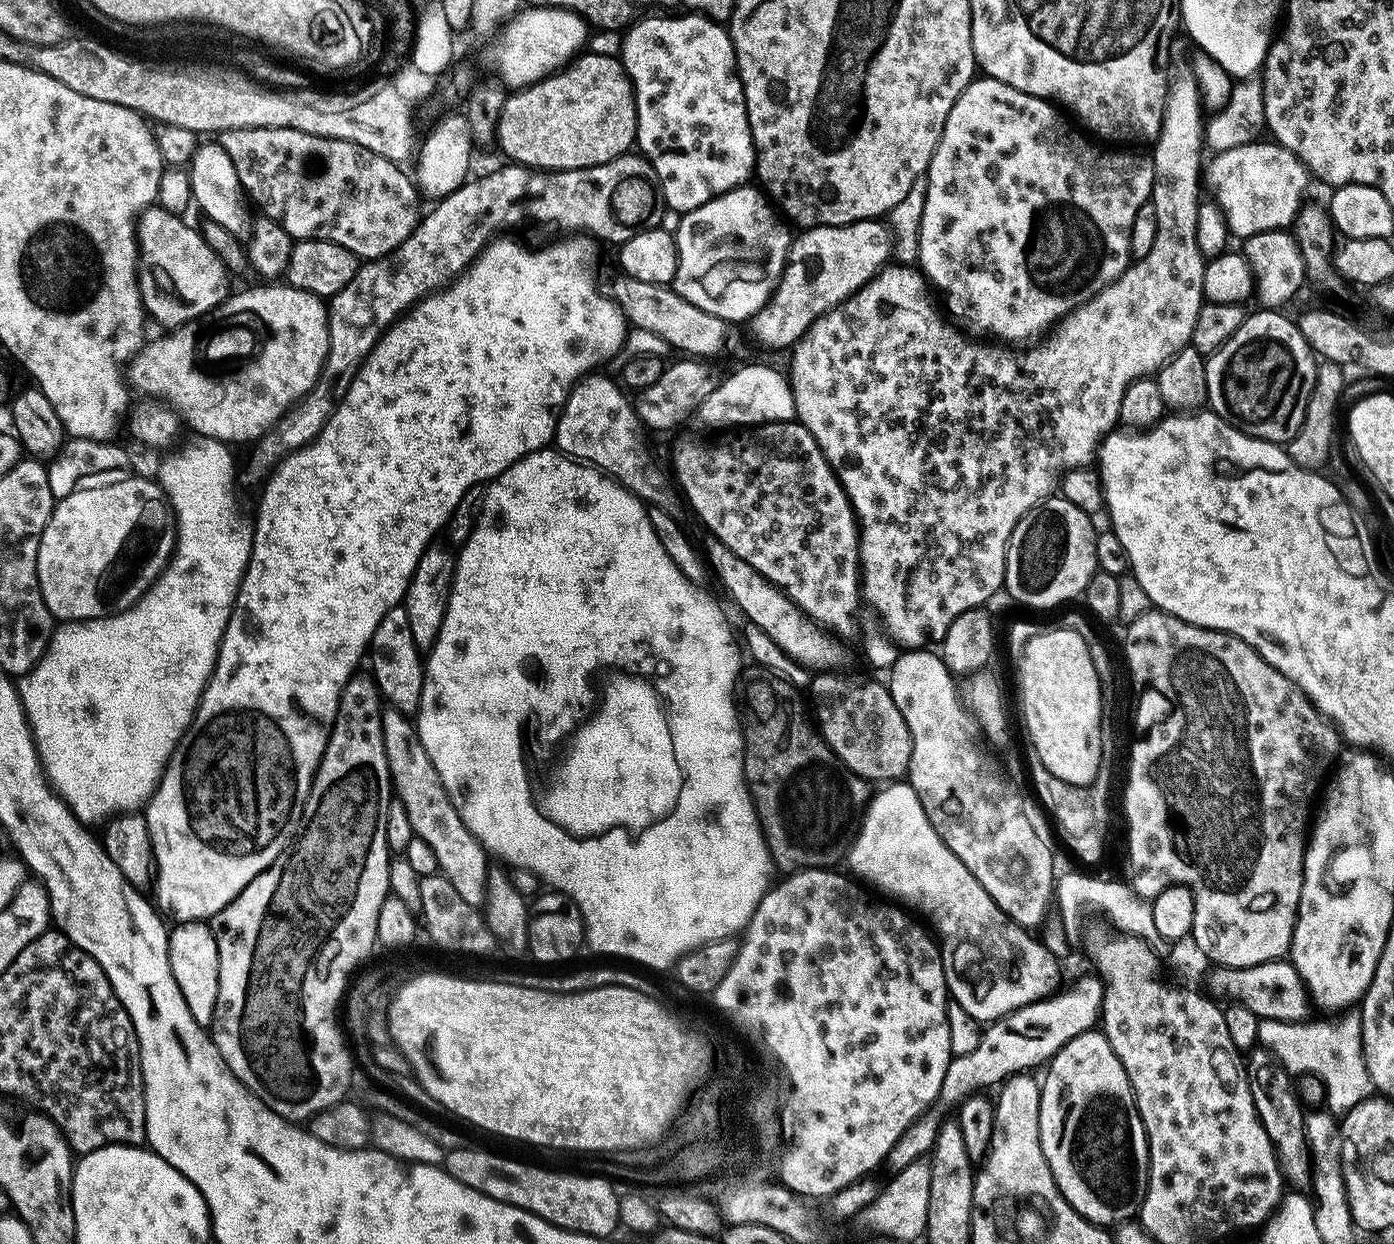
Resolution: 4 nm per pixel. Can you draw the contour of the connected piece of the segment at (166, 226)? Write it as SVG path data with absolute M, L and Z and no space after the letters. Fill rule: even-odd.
M149 206L139 213L135 221L138 256L148 268L152 268L152 284L164 292L173 292L176 297L168 304L168 312L160 308L156 320L165 324L165 329L179 328L181 324L207 317L219 309L223 300L230 295L228 279L230 273L223 262L206 246L199 231L187 224L186 219L170 213L161 206Z

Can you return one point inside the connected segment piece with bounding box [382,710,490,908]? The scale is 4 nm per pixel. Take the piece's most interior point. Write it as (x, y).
(459, 857)

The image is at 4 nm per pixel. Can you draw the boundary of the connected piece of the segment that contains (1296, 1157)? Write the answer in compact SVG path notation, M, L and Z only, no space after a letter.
M1264 1049L1253 1051L1246 1070L1251 1086L1252 1101L1256 1114L1266 1130L1267 1136L1275 1146L1276 1161L1279 1162L1280 1174L1285 1183L1294 1190L1305 1191L1312 1184L1313 1163L1311 1149L1304 1132L1304 1110L1301 1110L1291 1088L1291 1075L1277 1064Z

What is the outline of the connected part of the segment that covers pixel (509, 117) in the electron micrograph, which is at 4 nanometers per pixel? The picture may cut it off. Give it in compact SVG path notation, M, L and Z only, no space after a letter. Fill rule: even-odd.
M596 52L584 55L505 99L497 135L509 161L561 172L605 164L636 144L636 91L623 63Z

